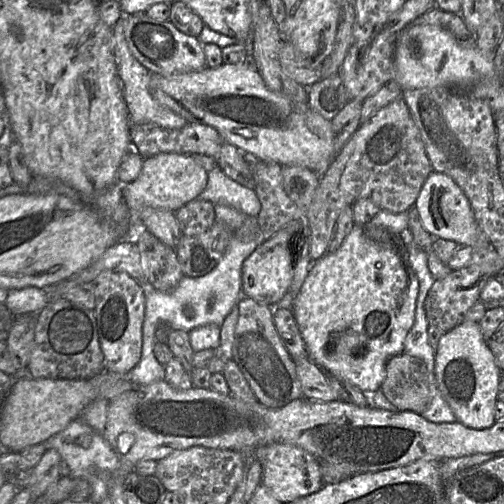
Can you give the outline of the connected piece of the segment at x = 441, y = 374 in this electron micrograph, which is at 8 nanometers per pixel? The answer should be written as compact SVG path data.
M463 321L442 335L435 352L434 374L457 422L474 429L489 428L496 422L494 410L503 373L484 341L479 322Z

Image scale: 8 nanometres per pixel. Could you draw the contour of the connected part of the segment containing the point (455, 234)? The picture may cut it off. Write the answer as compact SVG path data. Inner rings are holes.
M432 172L421 187L415 206L424 228L434 237L454 241L460 246L475 246L478 243L480 231L470 201L448 175Z

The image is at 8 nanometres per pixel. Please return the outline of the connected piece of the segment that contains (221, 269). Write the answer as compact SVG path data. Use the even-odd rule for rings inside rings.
M214 204L216 221L222 222L232 233L229 244L219 263L212 271L201 277L183 276L177 287L172 292L161 292L155 289L149 282L141 283L145 294L145 317L142 326L142 353L138 364L133 367L125 377L131 382L141 385L149 385L156 381L164 381L165 366L160 364L154 356L156 343L155 332L162 322L167 323L172 330L189 332L194 328L215 324L221 326L226 316L242 297L242 266L244 261L264 240L258 226L258 237L251 241L242 241L235 232L248 219L249 216L233 207ZM191 306L194 313L187 317L183 308Z

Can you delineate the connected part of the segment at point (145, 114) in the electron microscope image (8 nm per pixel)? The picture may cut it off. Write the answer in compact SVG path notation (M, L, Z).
M122 17L112 27L113 52L117 64L123 99L126 103L132 125L152 123L165 129L180 129L187 120L159 104L151 95L149 84L152 72L143 66L130 52L123 30Z

